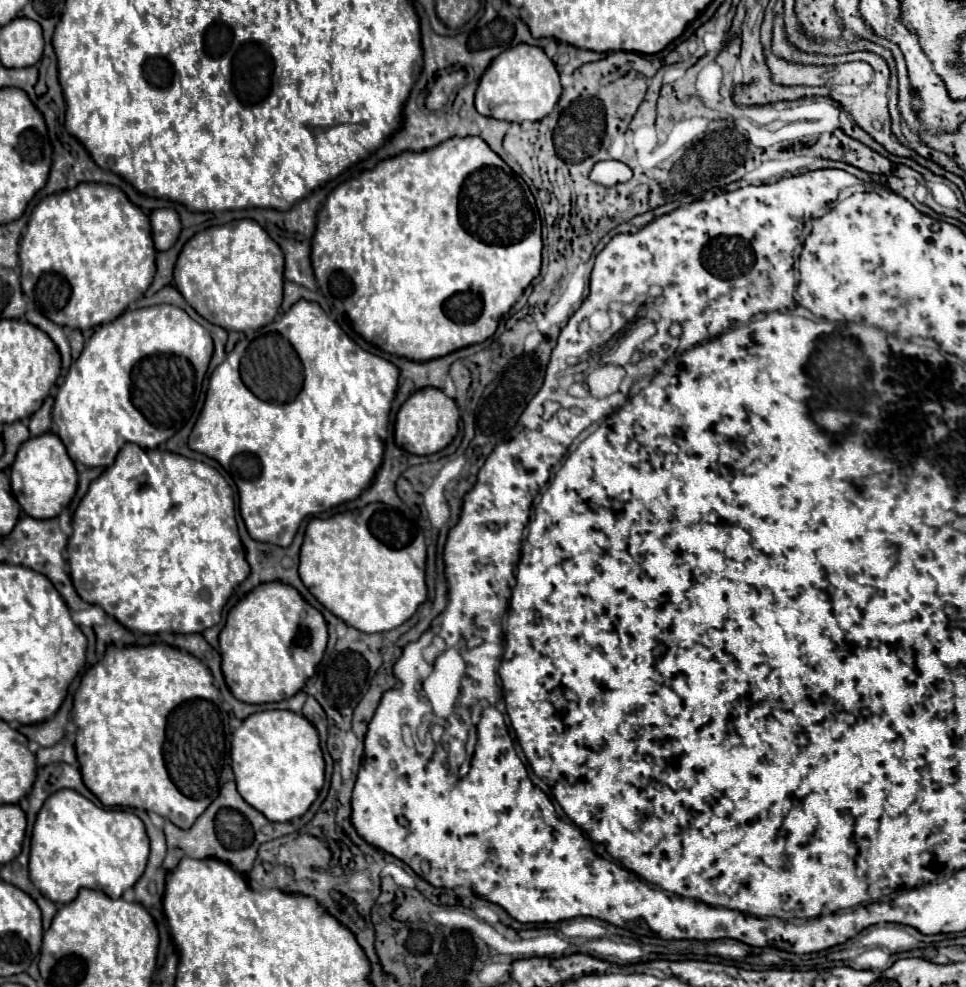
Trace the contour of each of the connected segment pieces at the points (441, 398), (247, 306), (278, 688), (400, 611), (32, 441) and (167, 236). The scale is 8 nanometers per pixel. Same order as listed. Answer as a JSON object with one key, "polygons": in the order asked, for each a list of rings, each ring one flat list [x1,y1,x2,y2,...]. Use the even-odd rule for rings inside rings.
{"polygons":[[[421,388,421,392,413,392,405,400,405,404,397,412,395,420,395,442,399,448,411,454,435,454,443,450,455,438,459,430,459,408,443,390,439,388]],[[249,218,197,232,183,246,175,264,175,286,191,308,225,330,257,330,273,322,283,300,283,252]],[[267,582,229,610,219,648,225,682,237,700,247,704,279,702,297,694,315,674,327,648,327,622,291,584]],[[375,502,367,504,365,508,335,514,331,518,313,518,307,526,305,540,301,546,299,574,309,592,327,610,343,618,345,624,361,632,373,634,401,626,415,614,419,604,425,602,425,558,425,538,419,524,407,518,397,508]],[[45,432,29,438,11,466,11,488,23,512,33,518,55,518,75,496,77,470,57,434]],[[159,208,151,212,151,226,153,226,153,242,157,250,167,250,175,244,181,232,179,214,173,208]]]}

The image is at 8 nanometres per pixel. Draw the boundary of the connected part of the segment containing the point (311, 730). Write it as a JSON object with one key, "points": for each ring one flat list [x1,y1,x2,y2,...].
{"points":[[263,710,245,718,231,736,231,760,239,794,271,822,303,816,325,782,319,734,305,716,291,710]]}

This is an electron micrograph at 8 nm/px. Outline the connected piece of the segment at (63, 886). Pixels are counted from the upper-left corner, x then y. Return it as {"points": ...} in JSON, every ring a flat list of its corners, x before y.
{"points":[[75,790,49,796,37,814,31,836,29,876,35,888,51,902,67,904,81,888,101,890,119,898,145,872,149,858,149,836,141,818,133,812,95,806]]}

